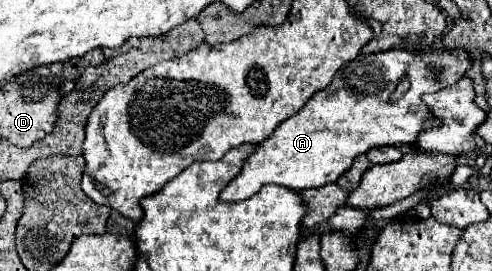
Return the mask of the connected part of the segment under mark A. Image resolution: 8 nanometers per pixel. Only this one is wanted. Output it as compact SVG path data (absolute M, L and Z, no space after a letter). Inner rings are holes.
M390 49L368 57L360 53L354 61L340 67L332 85L312 95L296 115L288 117L264 143L256 147L256 151L246 159L240 175L220 193L220 199L244 201L268 183L294 191L322 187L334 183L352 167L358 155L374 147L414 145L422 131L440 127L442 123L422 101L422 95L436 93L442 87L456 83L456 79L462 79L470 67L472 61L466 49L450 53L410 53L406 49ZM402 77L408 77L410 89L398 101L390 101L390 95Z

